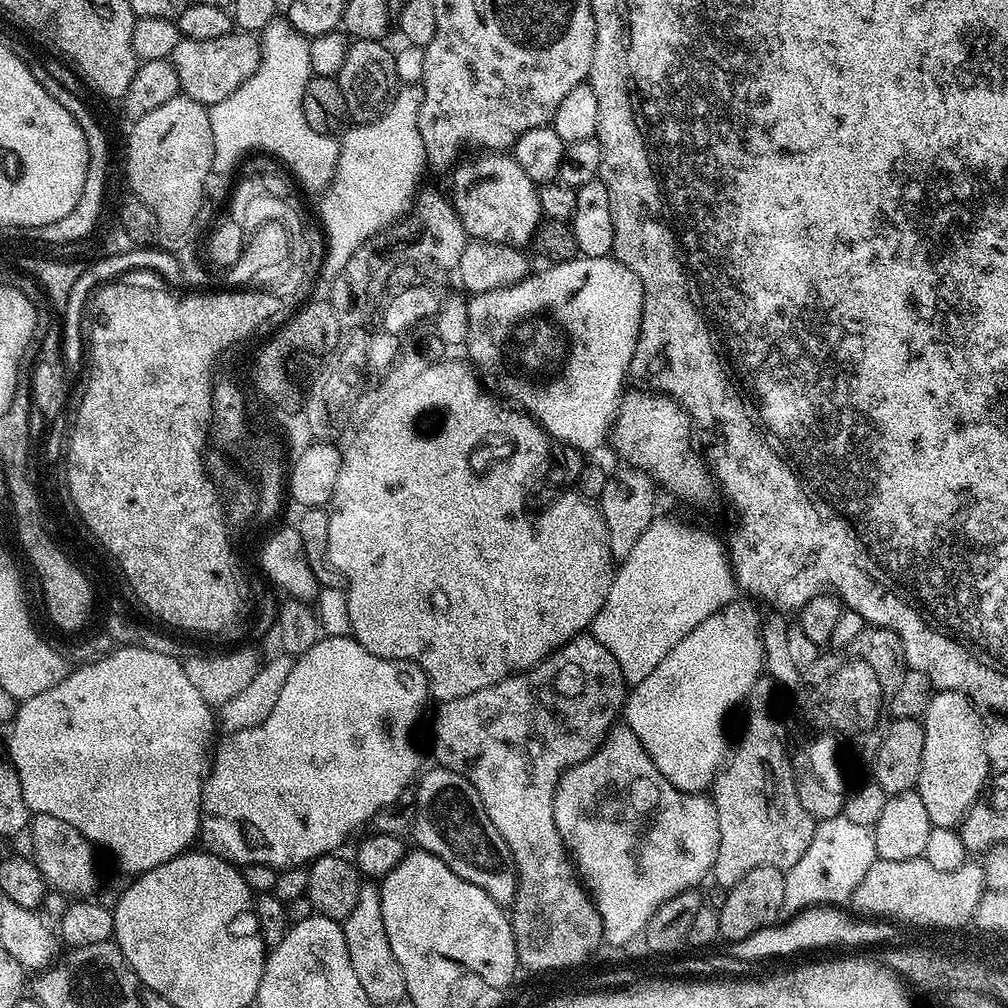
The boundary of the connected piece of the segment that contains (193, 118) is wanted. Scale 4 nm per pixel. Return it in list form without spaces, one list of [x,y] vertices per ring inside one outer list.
[[[181,94],[158,106],[158,110],[150,110],[150,114],[135,121],[131,127],[132,133],[126,138],[126,144],[131,149],[132,182],[145,200],[156,202],[156,210],[160,214],[166,214],[168,230],[174,228],[174,234],[181,232],[184,236],[192,236],[192,227],[202,216],[197,211],[197,205],[200,205],[200,188],[205,187],[206,178],[213,175],[214,130],[210,130],[208,108]]]

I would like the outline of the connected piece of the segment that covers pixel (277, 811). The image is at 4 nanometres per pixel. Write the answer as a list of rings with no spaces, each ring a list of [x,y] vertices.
[[[324,636],[301,656],[292,661],[290,675],[282,685],[282,694],[274,702],[274,710],[266,714],[262,722],[237,732],[228,732],[225,740],[215,745],[214,759],[208,770],[208,779],[204,782],[204,803],[200,813],[199,843],[207,851],[230,861],[237,866],[265,864],[275,870],[307,866],[320,856],[335,853],[356,831],[360,824],[367,825],[376,812],[389,807],[400,795],[411,789],[421,768],[426,764],[426,748],[420,745],[420,715],[431,709],[434,704],[432,695],[437,695],[438,685],[432,670],[420,660],[411,660],[405,656],[393,658],[374,654],[368,647],[355,638],[342,636]]]

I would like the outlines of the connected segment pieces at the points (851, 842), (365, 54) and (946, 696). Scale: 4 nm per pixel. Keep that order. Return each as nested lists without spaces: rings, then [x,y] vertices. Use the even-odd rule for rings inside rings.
[[[843,822],[837,824],[837,828],[829,832],[821,831],[804,861],[793,872],[787,873],[785,909],[800,910],[805,906],[839,901],[854,886],[869,860],[873,859],[872,837],[869,833],[856,830]]]
[[[357,40],[356,45],[354,46],[354,50],[350,50],[350,58],[348,59],[348,61],[346,61],[346,66],[342,66],[342,70],[340,71],[338,79],[340,82],[342,102],[344,103],[344,114],[349,121],[357,120],[357,122],[355,122],[357,125],[367,126],[376,124],[379,122],[379,120],[386,118],[391,113],[391,110],[393,108],[393,103],[397,96],[398,71],[396,72],[396,56],[391,52],[390,49],[387,48],[388,46],[389,45],[382,40]]]
[[[949,688],[933,690],[919,719],[922,730],[922,770],[918,770],[915,791],[922,798],[926,814],[934,822],[952,822],[964,812],[986,772],[984,743],[976,712]]]

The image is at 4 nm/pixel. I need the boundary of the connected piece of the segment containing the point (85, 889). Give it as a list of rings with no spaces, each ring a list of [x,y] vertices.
[[[36,816],[31,821],[32,848],[37,868],[49,887],[65,892],[68,898],[88,898],[96,888],[96,855],[97,849],[70,822],[62,822],[62,818]]]

